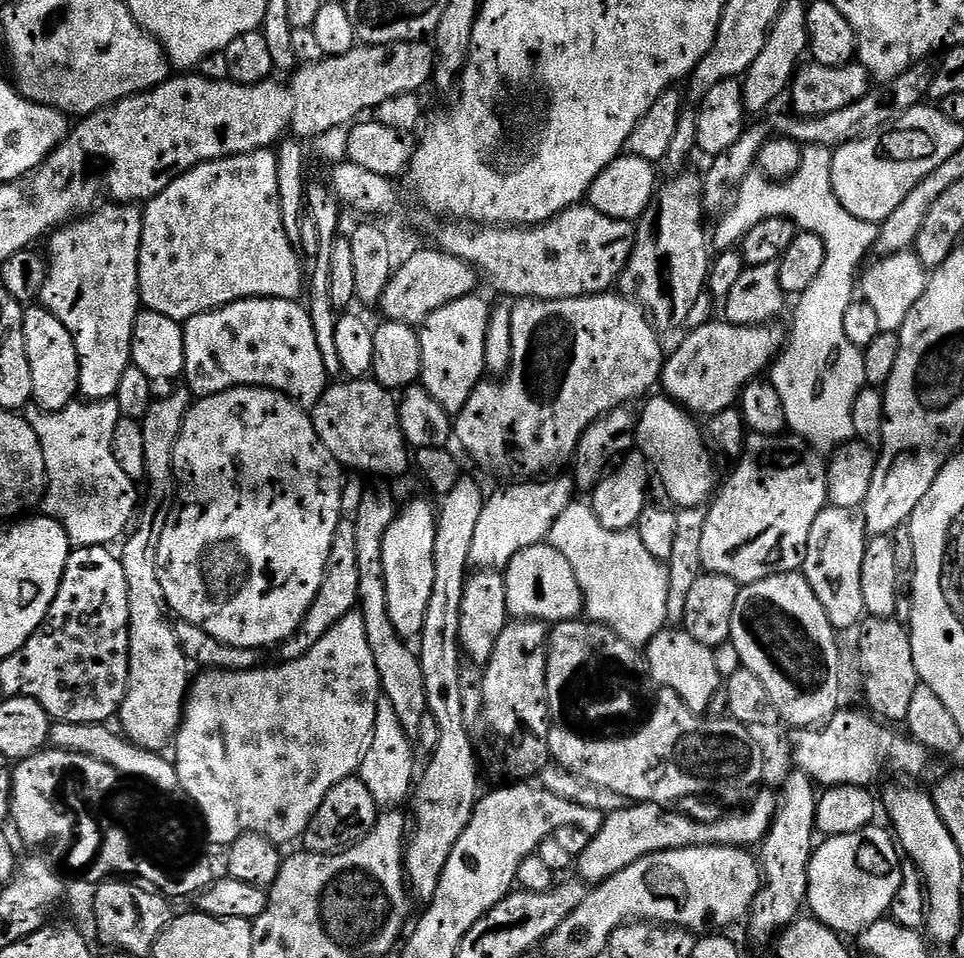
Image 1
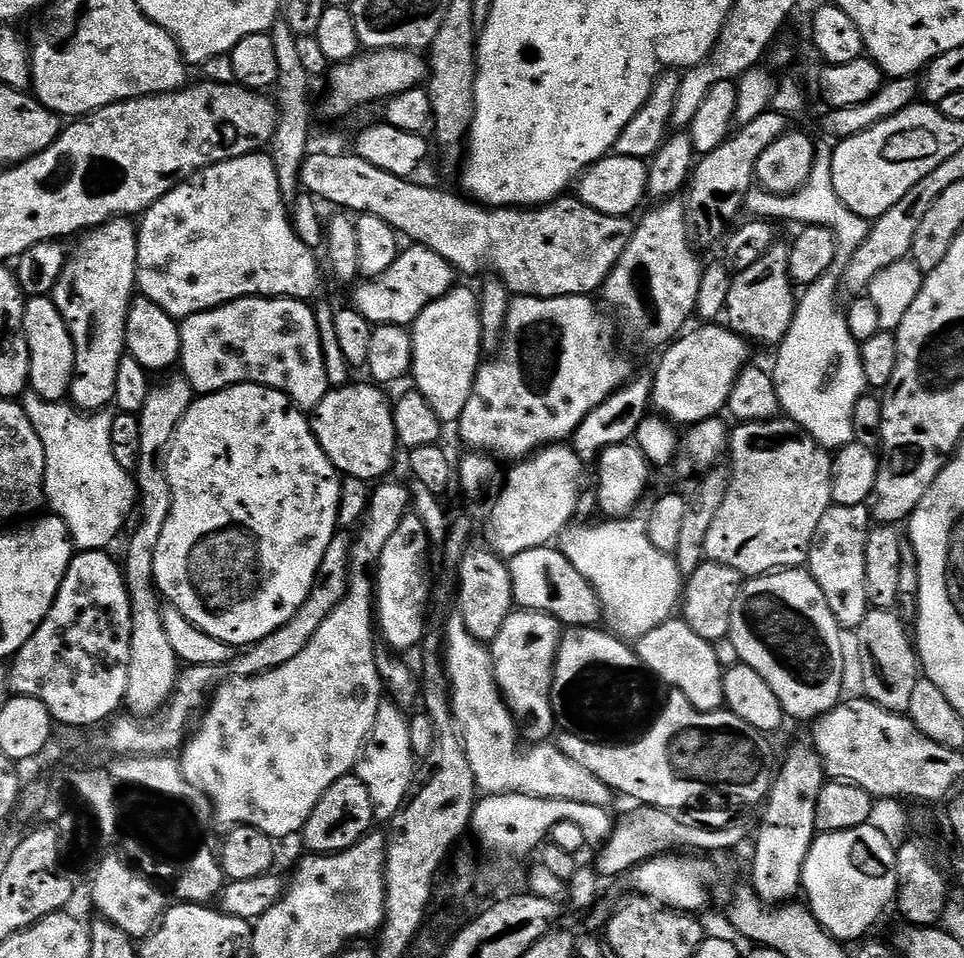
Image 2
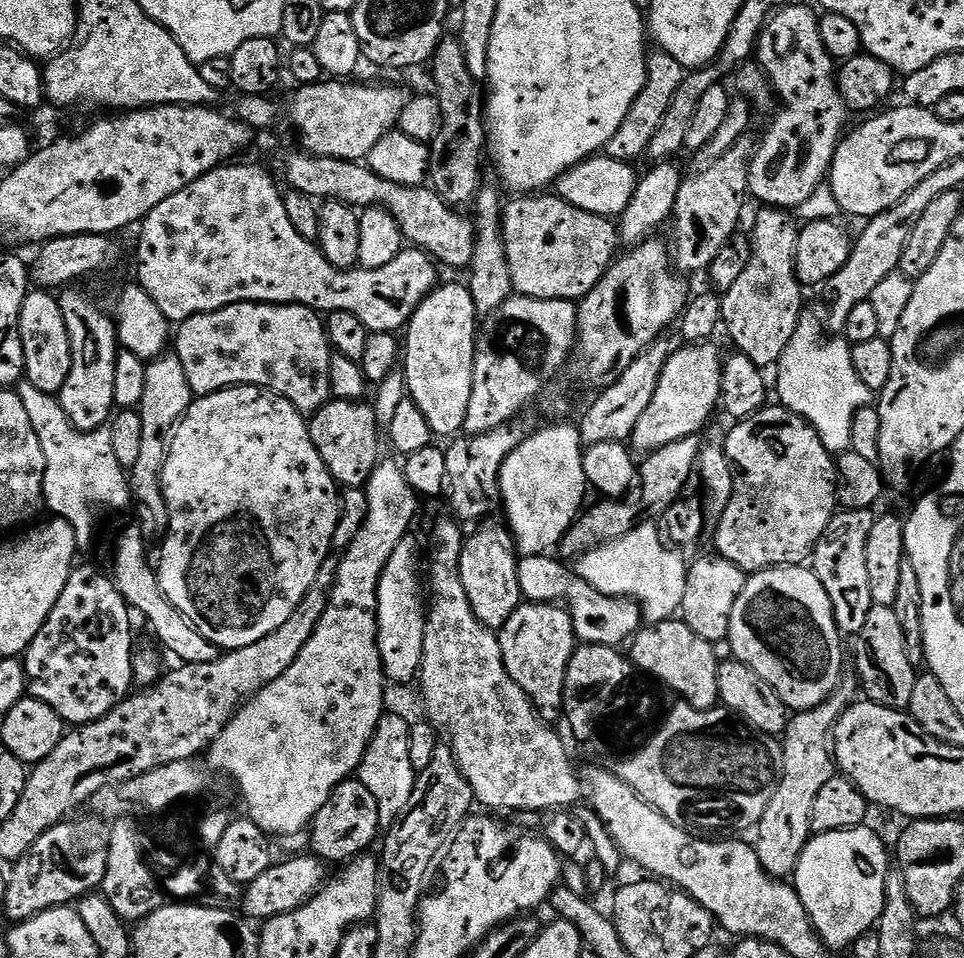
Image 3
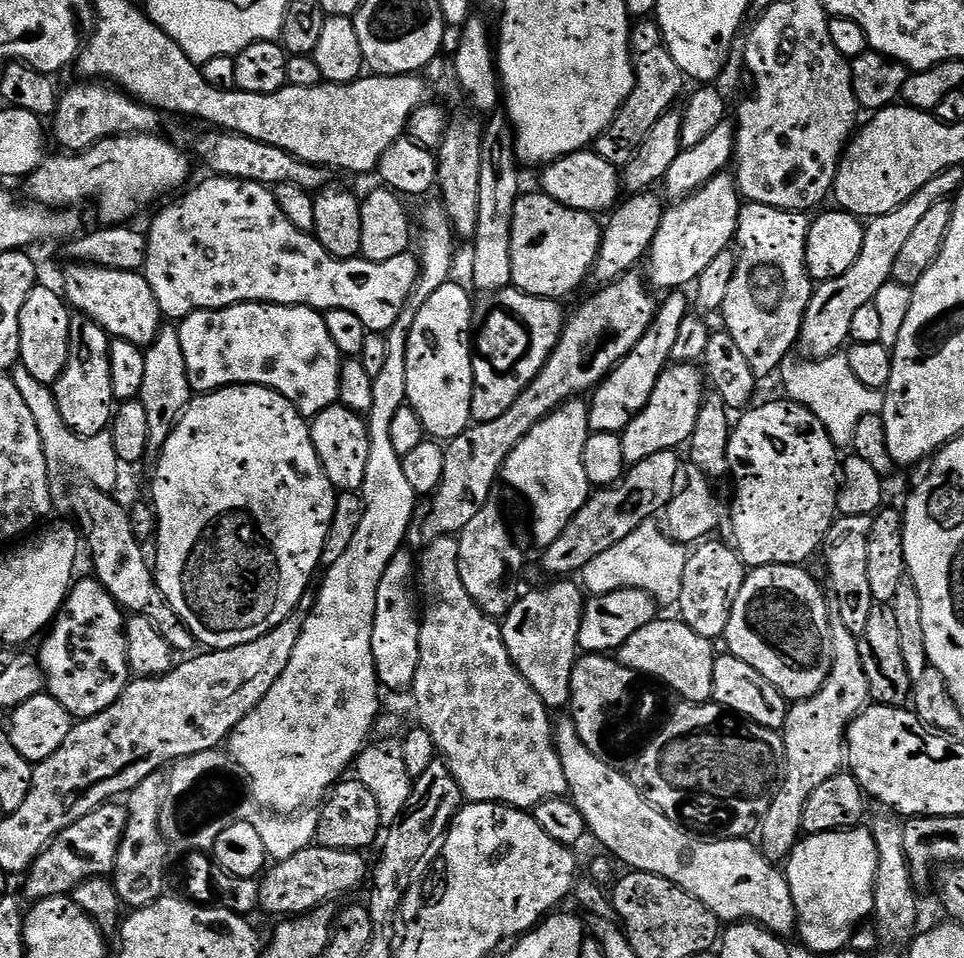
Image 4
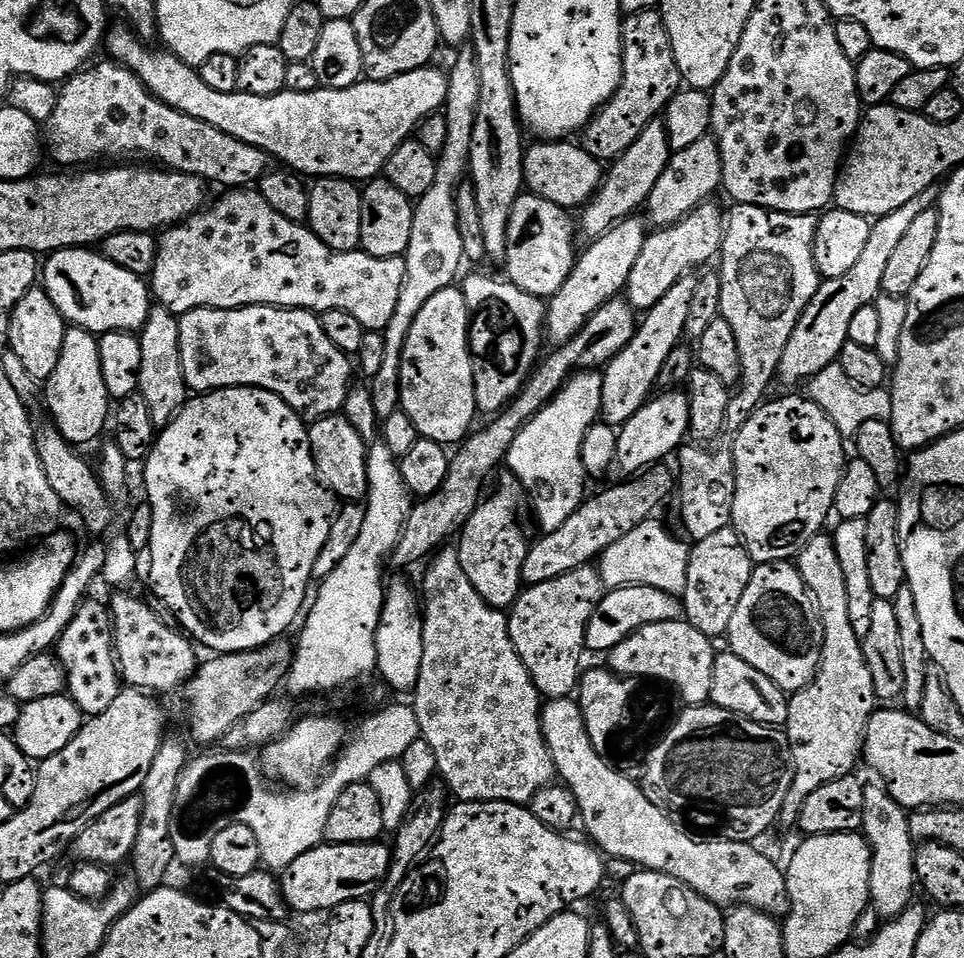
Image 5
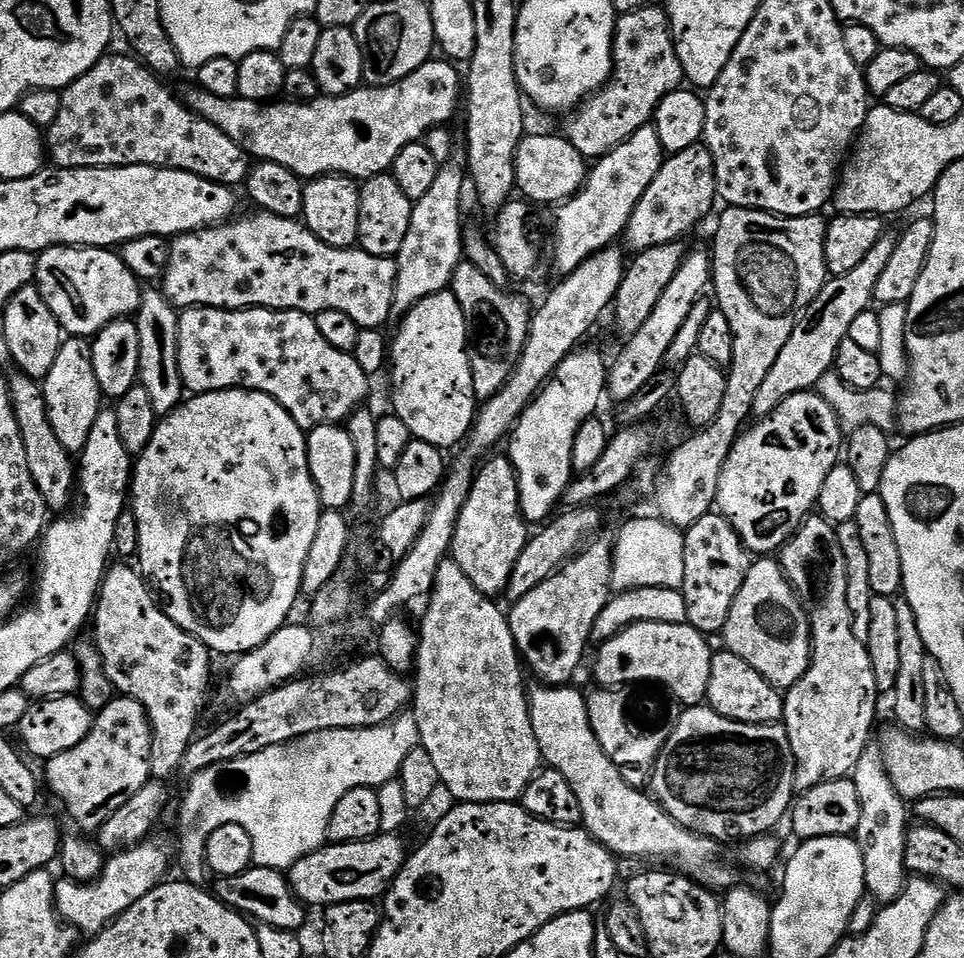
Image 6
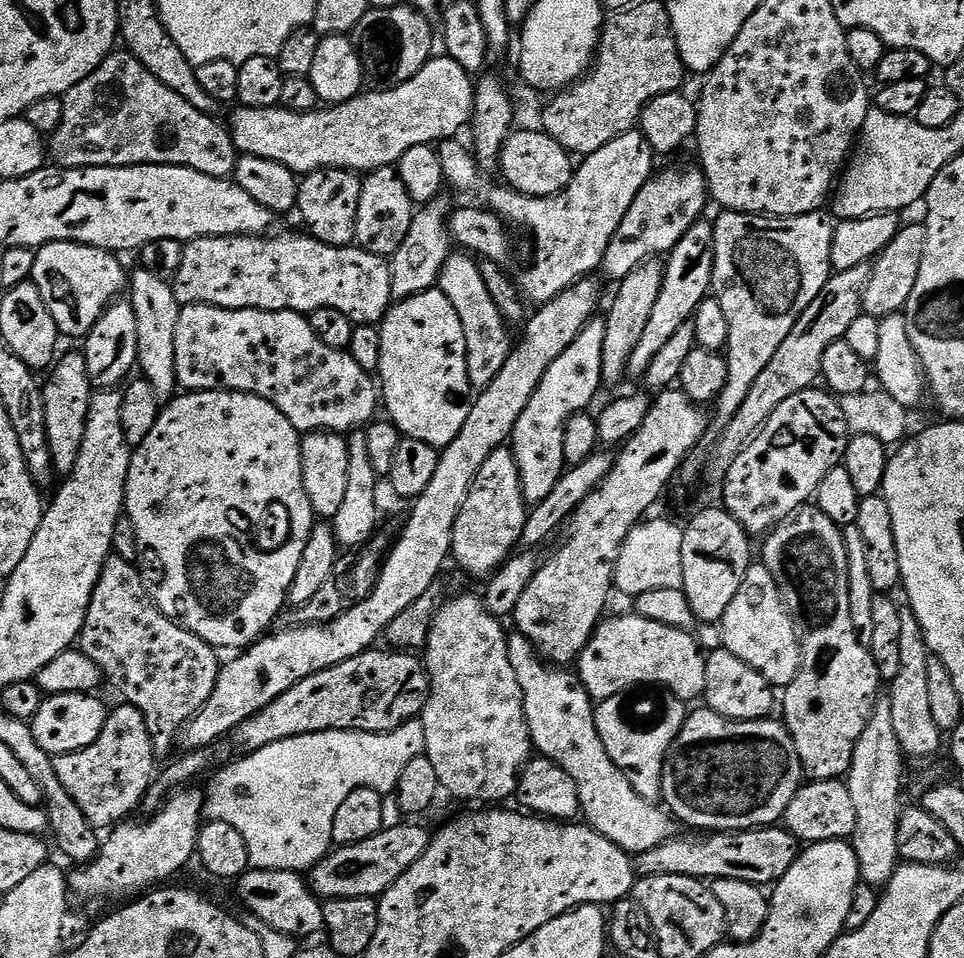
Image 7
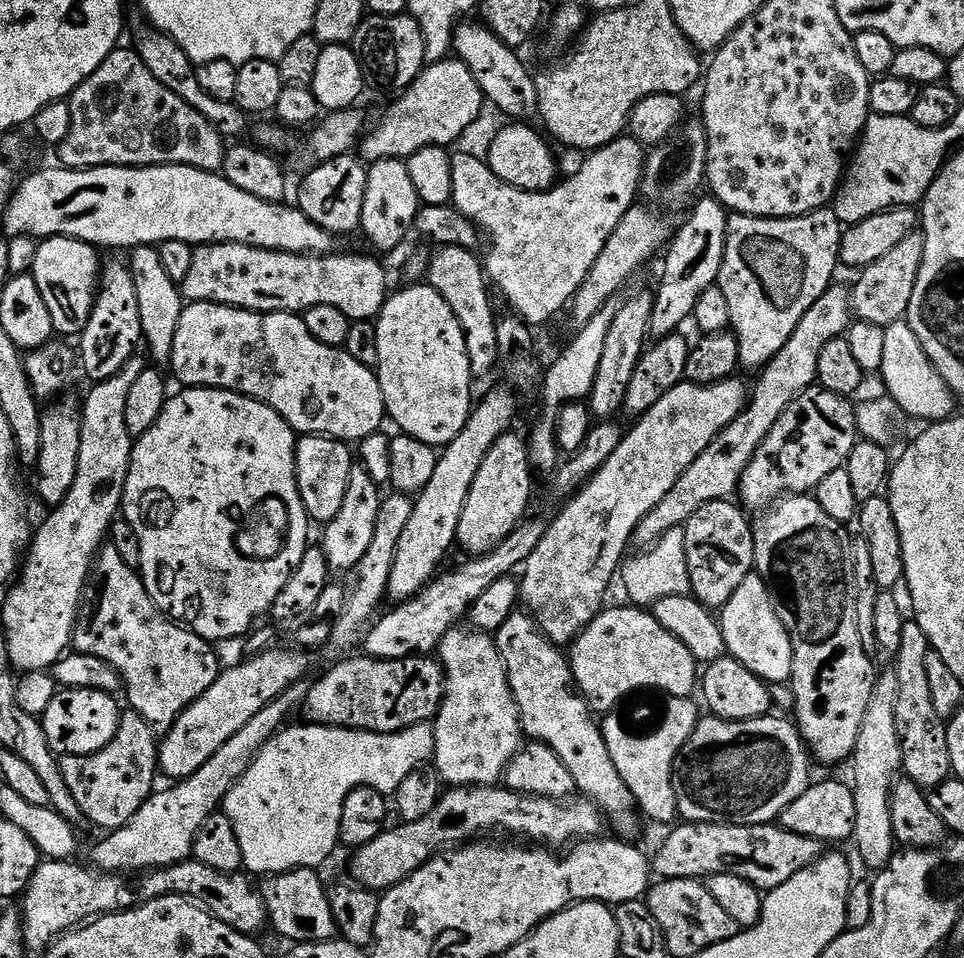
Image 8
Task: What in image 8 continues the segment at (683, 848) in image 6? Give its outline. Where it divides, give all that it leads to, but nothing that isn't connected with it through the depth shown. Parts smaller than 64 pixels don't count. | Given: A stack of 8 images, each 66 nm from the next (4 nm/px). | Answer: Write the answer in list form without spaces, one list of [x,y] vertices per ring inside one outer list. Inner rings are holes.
[[[517,610],[502,622],[502,626],[494,639],[498,650],[502,654],[502,662],[506,666],[506,674],[510,682],[510,690],[514,694],[514,702],[520,708],[520,725],[524,728],[525,737],[537,744],[548,744],[558,758],[562,758],[566,770],[574,777],[577,793],[587,798],[600,809],[601,813],[617,828],[617,833],[628,834],[636,828],[638,805],[632,799],[632,792],[622,782],[622,774],[618,774],[618,766],[610,758],[610,750],[606,750],[604,729],[598,723],[597,717],[588,706],[587,700],[580,695],[573,679],[572,666],[567,655],[564,656],[559,647],[546,638],[546,634],[536,624],[536,619],[527,611]]]

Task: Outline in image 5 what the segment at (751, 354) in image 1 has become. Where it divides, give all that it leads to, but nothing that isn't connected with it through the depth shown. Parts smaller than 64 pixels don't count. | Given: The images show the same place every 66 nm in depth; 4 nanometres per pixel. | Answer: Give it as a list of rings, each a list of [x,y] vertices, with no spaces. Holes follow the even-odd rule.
[[[683,391],[661,392],[653,395],[619,429],[616,438],[615,467],[621,468],[625,477],[631,478],[653,466],[659,465],[663,456],[677,451],[685,443],[690,426],[690,402]]]

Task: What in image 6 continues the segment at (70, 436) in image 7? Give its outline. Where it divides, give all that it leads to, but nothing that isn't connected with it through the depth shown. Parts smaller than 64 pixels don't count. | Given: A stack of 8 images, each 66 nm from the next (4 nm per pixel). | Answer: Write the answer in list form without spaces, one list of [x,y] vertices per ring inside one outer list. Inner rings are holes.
[[[83,336],[65,339],[58,350],[58,358],[50,374],[42,382],[46,410],[50,414],[50,426],[58,434],[58,440],[73,454],[83,452],[90,442],[90,430],[98,422],[98,414],[105,407],[106,397],[98,386],[98,377],[92,361],[92,345]]]

